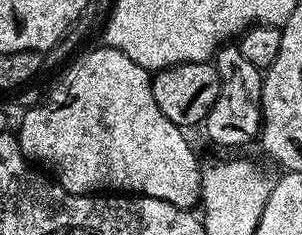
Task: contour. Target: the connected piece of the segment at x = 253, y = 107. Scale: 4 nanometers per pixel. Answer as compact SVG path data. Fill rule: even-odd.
M239 47L227 48L221 48L214 58L216 74L220 76L220 94L202 122L202 130L214 144L240 149L251 141L253 144L260 136L260 126L264 124L264 113L260 109L264 79L261 69L246 59Z

